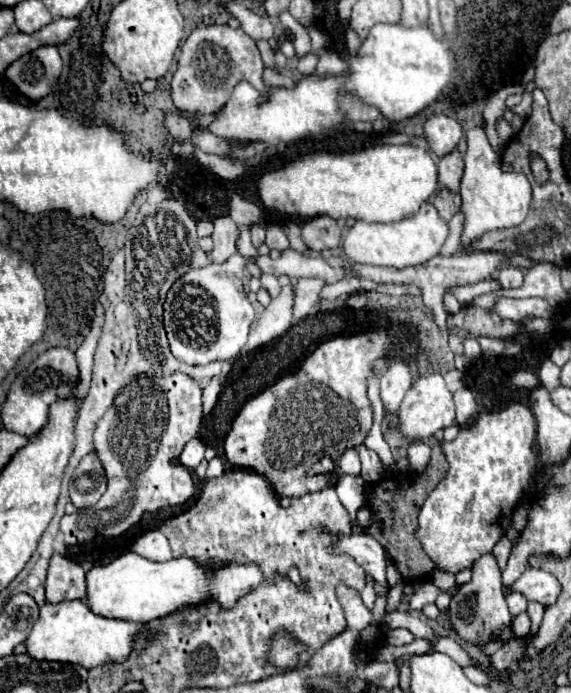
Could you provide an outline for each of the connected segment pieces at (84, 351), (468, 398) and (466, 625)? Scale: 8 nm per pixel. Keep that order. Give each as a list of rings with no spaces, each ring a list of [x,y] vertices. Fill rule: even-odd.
[[[98,303],[94,309],[94,317],[92,317],[92,327],[88,337],[84,339],[84,343],[78,347],[76,351],[76,361],[78,361],[78,369],[80,369],[80,385],[78,385],[78,401],[82,401],[88,393],[90,387],[90,377],[92,377],[92,357],[94,357],[94,349],[98,345],[100,333],[102,333],[102,323],[104,323],[104,305]]]
[[[460,389],[454,393],[454,401],[456,401],[456,421],[460,427],[464,427],[470,419],[478,415],[476,395],[470,389]]]
[[[486,553],[474,561],[472,579],[470,579],[470,583],[460,587],[456,597],[452,597],[448,613],[450,613],[450,621],[456,629],[456,633],[472,645],[488,641],[492,635],[498,633],[500,627],[504,627],[512,621],[512,615],[506,607],[504,591],[502,591],[502,575],[500,575],[498,563],[492,553]]]

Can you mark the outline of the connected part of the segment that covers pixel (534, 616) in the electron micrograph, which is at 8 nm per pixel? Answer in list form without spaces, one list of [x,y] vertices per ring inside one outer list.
[[[530,601],[526,613],[528,613],[530,619],[532,619],[532,627],[530,627],[530,631],[536,631],[536,629],[540,627],[540,621],[542,621],[542,615],[544,615],[544,607],[542,607],[540,603],[536,603],[536,601]]]

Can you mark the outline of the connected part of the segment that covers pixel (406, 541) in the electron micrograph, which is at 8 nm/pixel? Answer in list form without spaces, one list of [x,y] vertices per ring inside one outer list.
[[[436,443],[428,467],[424,469],[424,473],[416,475],[410,481],[408,489],[402,487],[400,477],[398,477],[398,481],[394,481],[394,477],[384,477],[380,483],[374,483],[370,487],[370,493],[368,493],[368,499],[366,499],[366,507],[372,513],[372,525],[366,527],[366,533],[370,537],[376,537],[376,541],[382,543],[382,547],[386,549],[386,553],[392,557],[394,565],[402,573],[402,577],[406,577],[404,579],[406,583],[428,581],[430,573],[436,569],[436,563],[424,553],[420,541],[414,537],[414,529],[416,529],[418,513],[420,513],[426,497],[444,479],[446,471],[448,471],[448,461],[444,457],[444,451],[442,451],[440,443]]]

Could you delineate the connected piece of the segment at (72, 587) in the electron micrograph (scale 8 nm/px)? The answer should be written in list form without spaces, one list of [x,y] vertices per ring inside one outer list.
[[[54,553],[46,577],[46,601],[60,603],[66,599],[86,599],[86,571],[77,561]]]

